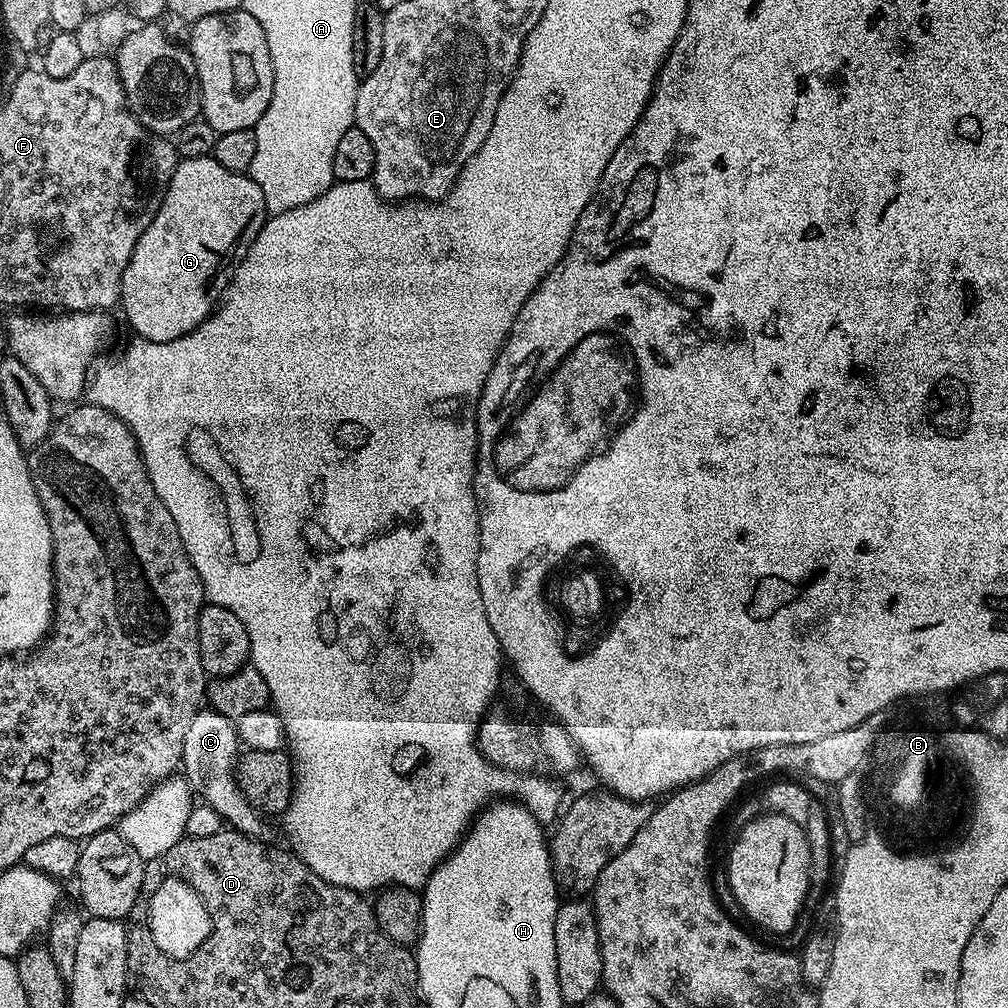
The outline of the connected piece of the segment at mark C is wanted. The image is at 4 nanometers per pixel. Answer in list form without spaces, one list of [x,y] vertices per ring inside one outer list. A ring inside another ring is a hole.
[[[205,707],[196,715],[194,722],[190,722],[190,727],[186,729],[186,742],[182,742],[182,758],[180,759],[182,775],[188,781],[189,789],[195,795],[197,792],[200,795],[197,797],[203,803],[214,806],[214,810],[218,810],[225,825],[231,826],[235,831],[243,832],[246,836],[256,838],[261,835],[259,832],[264,828],[265,817],[244,797],[244,791],[240,789],[240,783],[236,781],[236,766],[241,752],[240,736],[236,732],[233,720],[218,714],[213,708]]]

